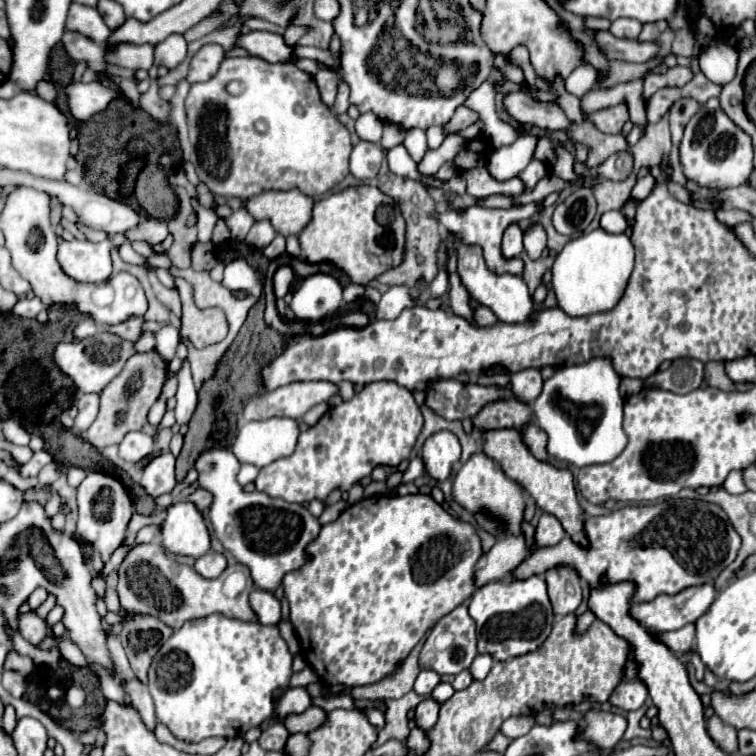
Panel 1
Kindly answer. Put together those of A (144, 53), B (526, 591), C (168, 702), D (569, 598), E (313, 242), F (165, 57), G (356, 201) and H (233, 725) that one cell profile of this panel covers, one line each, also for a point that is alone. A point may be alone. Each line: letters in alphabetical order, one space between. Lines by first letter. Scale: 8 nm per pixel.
A
B
C H
D
E G
F

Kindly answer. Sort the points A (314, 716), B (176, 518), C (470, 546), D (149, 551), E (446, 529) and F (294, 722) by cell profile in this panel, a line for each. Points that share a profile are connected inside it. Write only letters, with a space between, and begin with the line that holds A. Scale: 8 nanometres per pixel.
A F
B
C E
D

